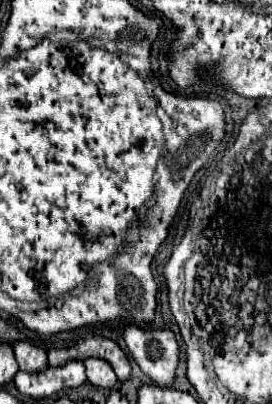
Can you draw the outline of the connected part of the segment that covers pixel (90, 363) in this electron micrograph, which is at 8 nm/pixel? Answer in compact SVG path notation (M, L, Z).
M89 358L83 362L87 368L87 380L97 386L97 388L113 388L117 384L117 376L113 372L113 368L101 360L101 358Z

